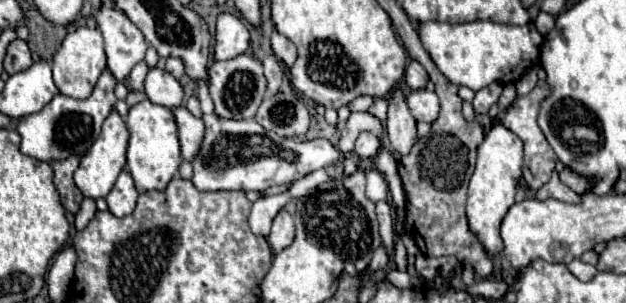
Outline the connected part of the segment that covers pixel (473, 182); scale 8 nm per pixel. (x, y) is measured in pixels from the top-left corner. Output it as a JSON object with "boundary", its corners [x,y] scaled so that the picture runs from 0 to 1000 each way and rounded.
{"boundary":[[[789,406],[786,426],[776,439],[773,465],[764,479],[764,525],[760,525],[760,564],[751,591],[748,617],[748,670],[744,670],[744,710],[754,762],[770,795],[780,842],[802,828],[802,789],[799,789],[799,736],[821,670],[824,611],[834,584],[834,465],[827,446],[821,446],[815,426],[808,426],[802,406]]]}

